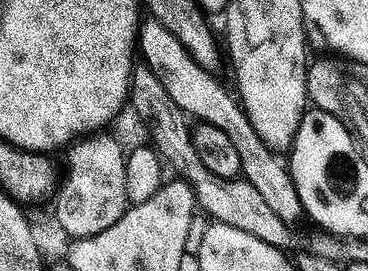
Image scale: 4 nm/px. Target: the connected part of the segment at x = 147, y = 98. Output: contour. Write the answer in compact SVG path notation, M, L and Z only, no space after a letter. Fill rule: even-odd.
M145 66L135 67L134 75L130 82L130 99L128 104L132 111L142 120L142 123L149 128L149 143L154 151L160 155L161 159L169 167L171 164L178 171L175 173L181 179L192 186L192 190L198 199L199 209L203 213L206 211L211 216L209 218L211 221L227 224L228 226L236 226L236 230L244 230L244 234L252 234L256 238L268 242L273 248L290 250L290 247L294 244L295 229L291 225L285 224L273 210L268 210L268 202L264 202L264 197L260 194L260 190L256 190L256 186L249 184L245 178L237 180L220 178L216 174L212 174L212 170L208 170L208 166L204 166L204 162L200 162L200 154L196 154L196 146L194 145L191 121L186 113L180 110L180 106L176 106L176 102L172 102L172 98L168 98L168 90L164 90L160 78L156 78L156 74L151 68Z

